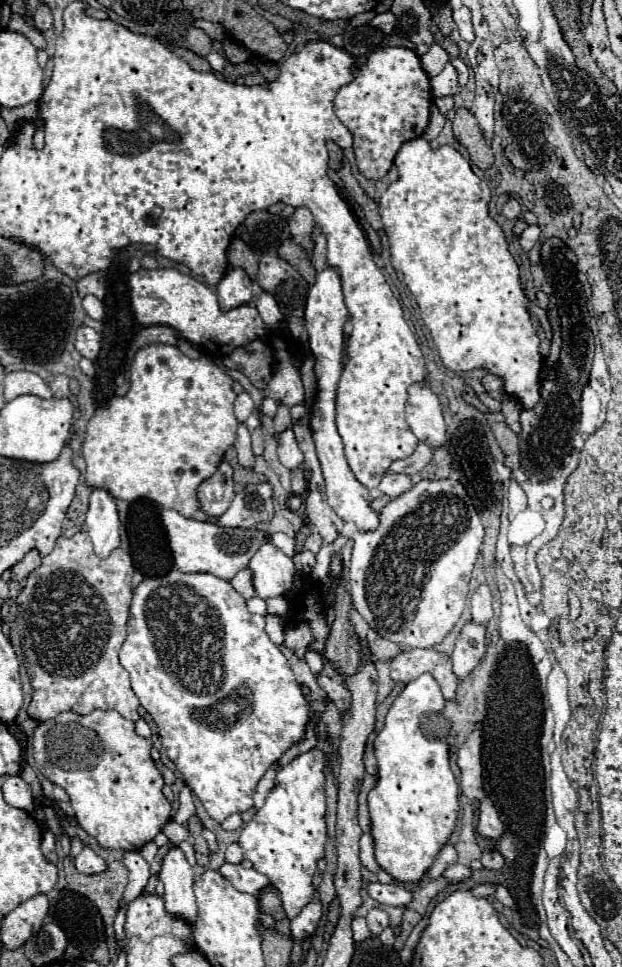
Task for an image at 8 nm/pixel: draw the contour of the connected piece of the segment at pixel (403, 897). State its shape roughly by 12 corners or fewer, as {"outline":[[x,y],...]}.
{"outline":[[368,882],[370,898],[388,906],[406,906],[412,900],[396,884]]}

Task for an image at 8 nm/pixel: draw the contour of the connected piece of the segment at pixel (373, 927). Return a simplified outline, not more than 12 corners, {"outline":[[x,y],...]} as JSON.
{"outline":[[372,908],[366,916],[368,928],[378,936],[388,926],[388,914]]}

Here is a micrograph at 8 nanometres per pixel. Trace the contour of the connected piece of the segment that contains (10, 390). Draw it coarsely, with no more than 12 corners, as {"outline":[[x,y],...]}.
{"outline":[[10,372],[4,400],[22,394],[52,398],[46,382],[34,372]]}

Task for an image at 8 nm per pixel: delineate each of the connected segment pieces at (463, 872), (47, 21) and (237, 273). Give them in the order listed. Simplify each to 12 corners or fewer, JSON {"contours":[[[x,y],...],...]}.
{"contours":[[[454,864],[444,872],[444,878],[458,882],[470,876],[470,868]],[[42,4],[34,14],[36,28],[52,28],[52,12]],[[228,268],[216,296],[222,310],[252,300],[252,280]]]}

